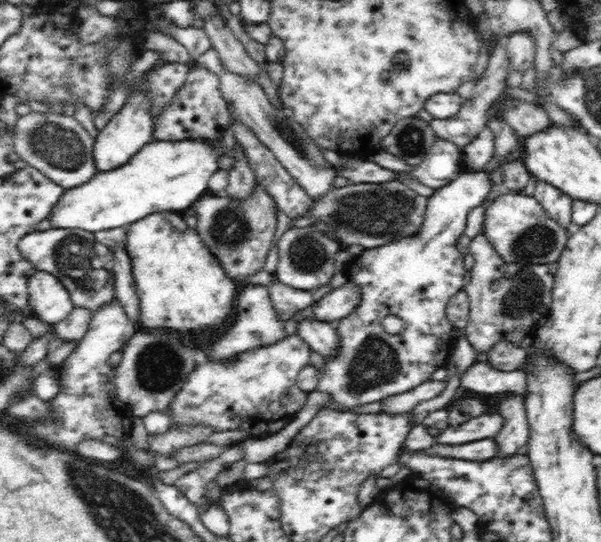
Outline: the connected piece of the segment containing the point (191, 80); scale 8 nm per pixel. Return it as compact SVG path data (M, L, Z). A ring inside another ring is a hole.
M191 63L186 79L186 85L173 96L173 101L164 106L164 109L156 118L152 131L153 139L157 141L206 140L207 142L222 142L221 138L229 130L231 120L227 102L224 102L220 90L219 77L209 71L207 67Z

